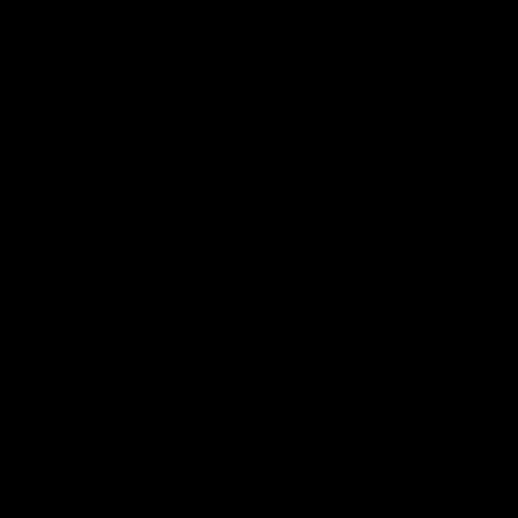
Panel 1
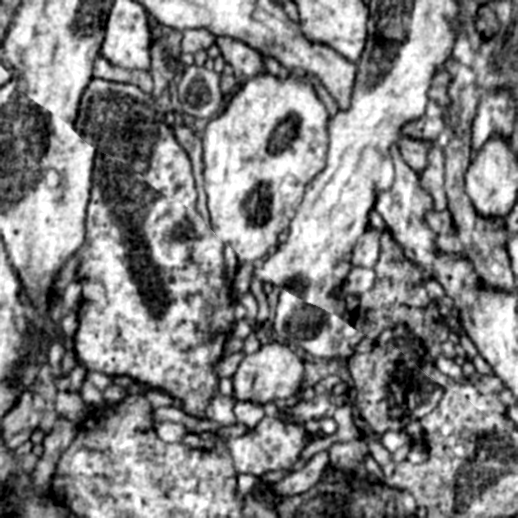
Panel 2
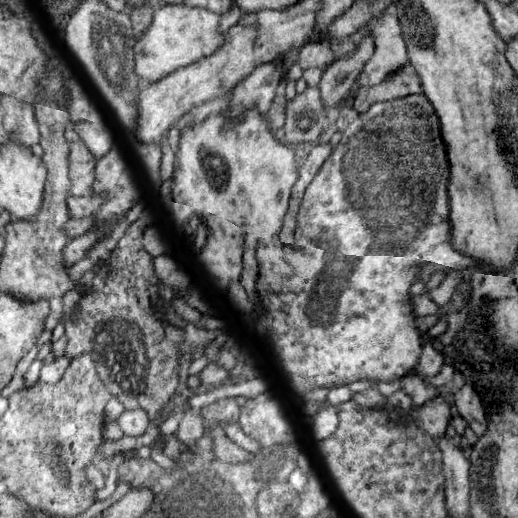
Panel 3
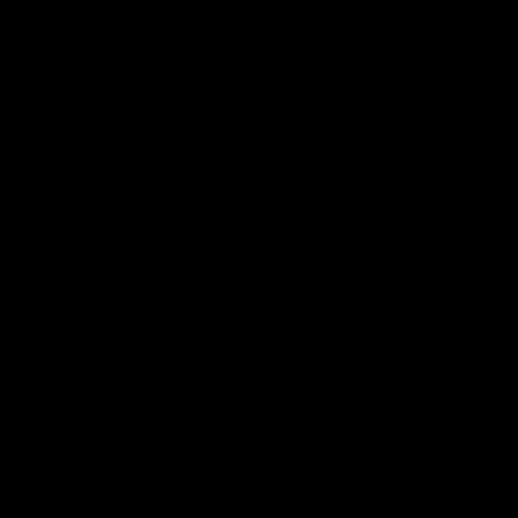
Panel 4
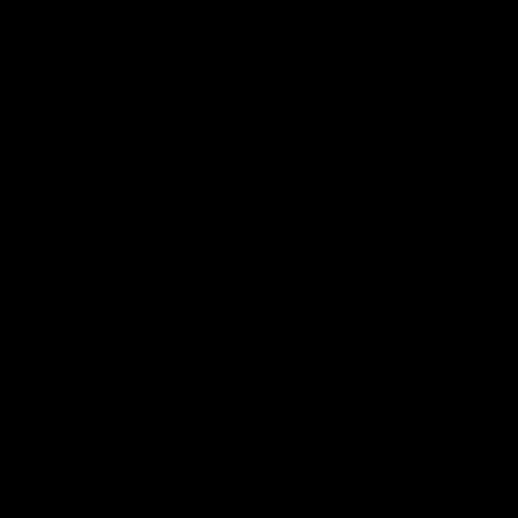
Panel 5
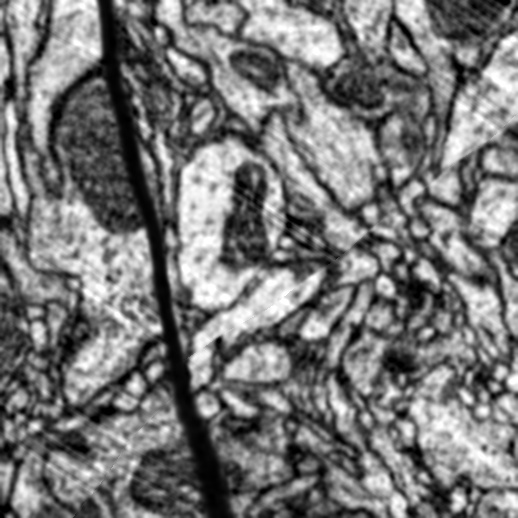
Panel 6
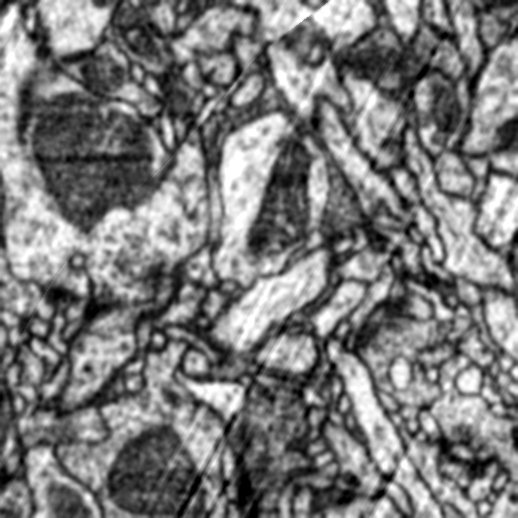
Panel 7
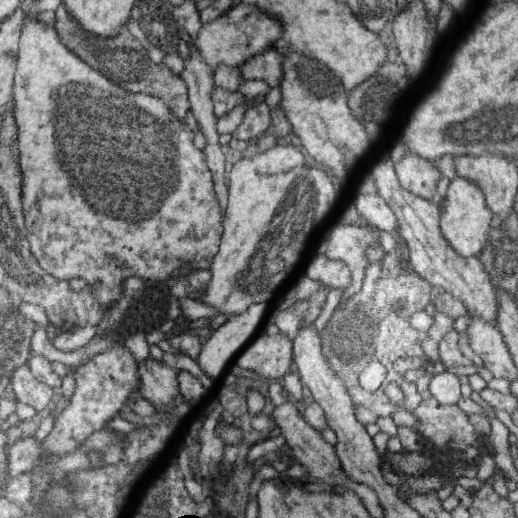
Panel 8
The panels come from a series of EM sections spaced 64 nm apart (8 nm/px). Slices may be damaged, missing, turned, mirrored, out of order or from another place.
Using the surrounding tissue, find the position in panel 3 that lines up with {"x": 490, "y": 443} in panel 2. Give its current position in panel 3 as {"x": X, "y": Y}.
{"x": 38, "y": 421}

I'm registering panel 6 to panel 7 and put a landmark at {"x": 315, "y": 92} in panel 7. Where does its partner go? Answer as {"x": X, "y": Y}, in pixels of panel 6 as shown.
{"x": 272, "y": 122}

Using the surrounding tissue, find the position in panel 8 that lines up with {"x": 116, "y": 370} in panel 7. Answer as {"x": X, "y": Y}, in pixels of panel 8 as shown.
{"x": 120, "y": 396}

